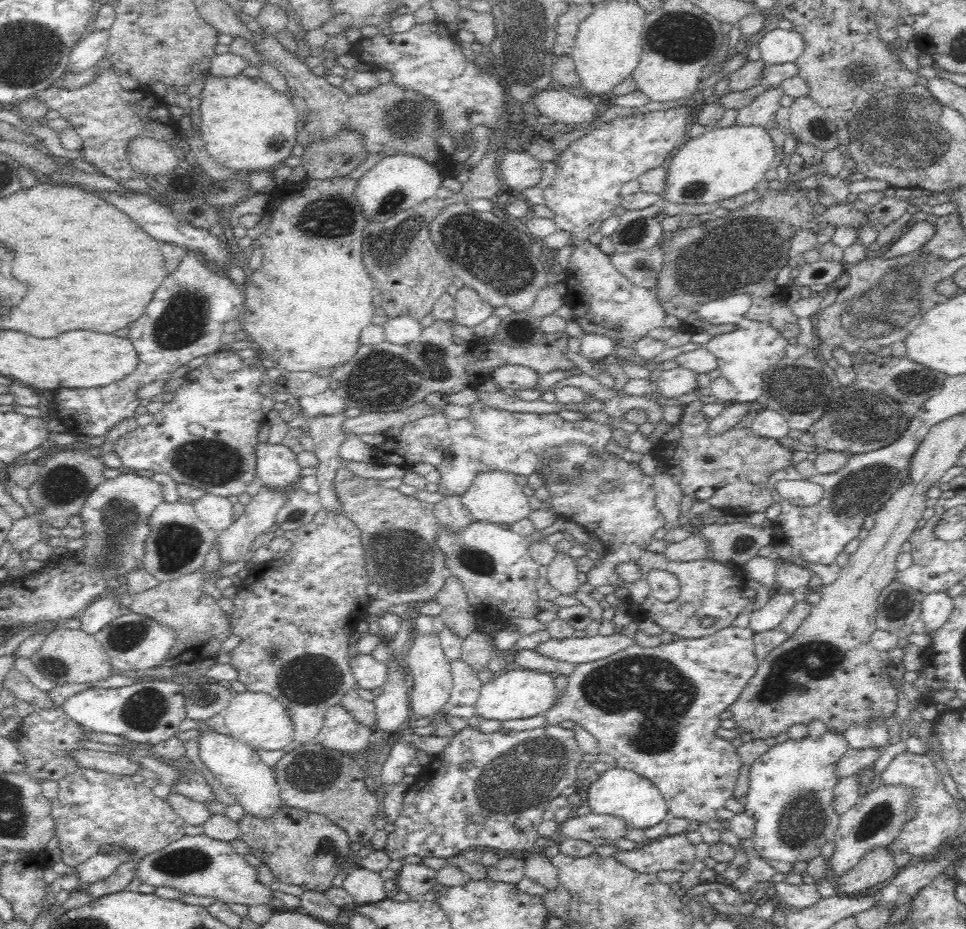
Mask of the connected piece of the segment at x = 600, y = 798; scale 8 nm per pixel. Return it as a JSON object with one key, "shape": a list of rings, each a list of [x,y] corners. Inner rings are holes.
{"shape":[[[615,765],[600,775],[594,784],[584,788],[583,794],[584,804],[590,808],[590,812],[616,816],[624,820],[629,829],[646,830],[670,817],[666,799],[650,780]]]}

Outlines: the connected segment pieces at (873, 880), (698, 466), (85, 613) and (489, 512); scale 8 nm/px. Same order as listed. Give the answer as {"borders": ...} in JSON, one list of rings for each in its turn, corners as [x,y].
{"borders":[[[[880,847],[866,854],[850,872],[837,878],[833,884],[846,896],[858,896],[890,882],[898,873],[890,851]]],[[[694,401],[689,405],[683,406],[683,418],[679,421],[679,426],[682,430],[682,438],[678,442],[663,442],[652,451],[652,454],[661,461],[663,465],[676,465],[682,468],[682,474],[678,476],[679,485],[681,486],[681,496],[688,496],[692,500],[692,504],[696,502],[696,491],[700,488],[708,486],[713,488],[714,493],[706,500],[706,504],[710,504],[713,508],[724,510],[732,515],[748,516],[754,512],[765,513],[772,503],[776,500],[770,494],[767,487],[767,478],[776,472],[782,470],[786,466],[792,465],[792,457],[794,452],[781,446],[778,441],[770,438],[757,437],[752,430],[751,424],[754,422],[758,410],[746,410],[738,424],[717,436],[716,438],[709,438],[706,435],[706,428],[708,428],[709,419],[702,413],[702,404],[700,401]]],[[[113,592],[105,593],[104,596],[94,600],[78,614],[81,630],[92,635],[100,633],[110,622],[120,616],[120,598]]],[[[508,472],[480,473],[470,488],[461,495],[464,509],[470,513],[472,520],[480,523],[490,523],[498,526],[511,526],[519,520],[529,518],[531,507],[526,501],[526,495],[520,488],[520,482],[515,475]]]]}

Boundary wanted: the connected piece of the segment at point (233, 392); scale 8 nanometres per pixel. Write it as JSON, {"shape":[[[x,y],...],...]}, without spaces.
{"shape":[[[221,348],[218,352],[211,354],[206,358],[205,363],[200,367],[195,368],[189,374],[187,374],[184,379],[185,382],[176,389],[176,393],[172,400],[166,402],[163,409],[161,409],[156,414],[153,414],[152,422],[146,426],[138,426],[131,432],[125,434],[122,438],[115,443],[115,452],[118,453],[122,460],[122,466],[128,468],[130,472],[135,472],[137,470],[152,470],[155,473],[164,473],[168,475],[175,483],[184,483],[194,486],[194,488],[199,488],[206,494],[213,494],[223,497],[229,497],[235,500],[237,496],[242,493],[246,493],[246,490],[250,483],[258,482],[257,478],[257,445],[258,442],[258,428],[260,428],[260,423],[264,420],[260,409],[260,402],[264,396],[260,395],[258,389],[262,384],[263,369],[255,364],[253,366],[247,366],[242,363],[242,359],[237,351],[228,351],[228,349]]]}

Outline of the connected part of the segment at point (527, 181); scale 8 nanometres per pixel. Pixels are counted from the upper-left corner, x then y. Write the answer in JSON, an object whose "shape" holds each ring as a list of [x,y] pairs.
{"shape":[[[504,151],[498,168],[504,189],[522,192],[538,187],[543,178],[544,163],[526,152]]]}

